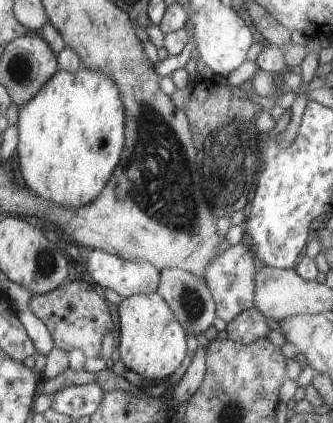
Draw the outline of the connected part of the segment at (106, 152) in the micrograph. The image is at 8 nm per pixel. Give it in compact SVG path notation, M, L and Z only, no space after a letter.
M80 66L78 71L57 71L48 83L19 109L18 168L24 185L38 197L64 207L84 207L103 192L123 157L127 117L120 90L106 71Z

